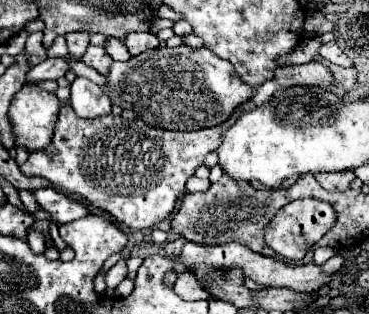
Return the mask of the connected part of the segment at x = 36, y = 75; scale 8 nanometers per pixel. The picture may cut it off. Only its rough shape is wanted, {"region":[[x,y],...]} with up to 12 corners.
{"region":[[45,59],[29,69],[25,83],[59,79],[69,65],[65,59]]}

